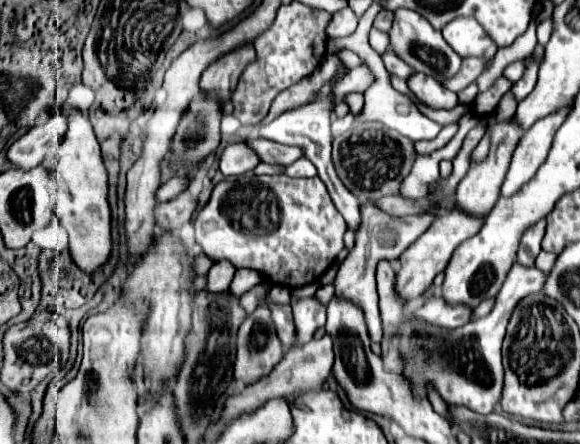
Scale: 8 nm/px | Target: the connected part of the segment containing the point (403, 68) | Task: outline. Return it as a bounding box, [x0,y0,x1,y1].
[382,50,414,80]

